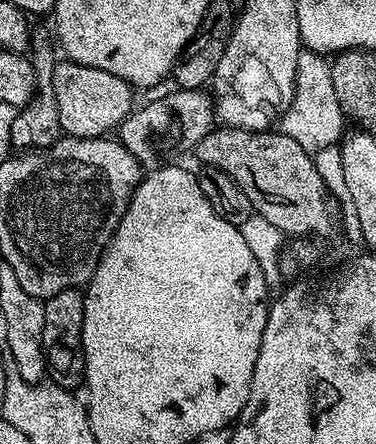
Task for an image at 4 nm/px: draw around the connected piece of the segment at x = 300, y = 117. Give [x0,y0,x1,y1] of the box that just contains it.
[279,50,345,154]

